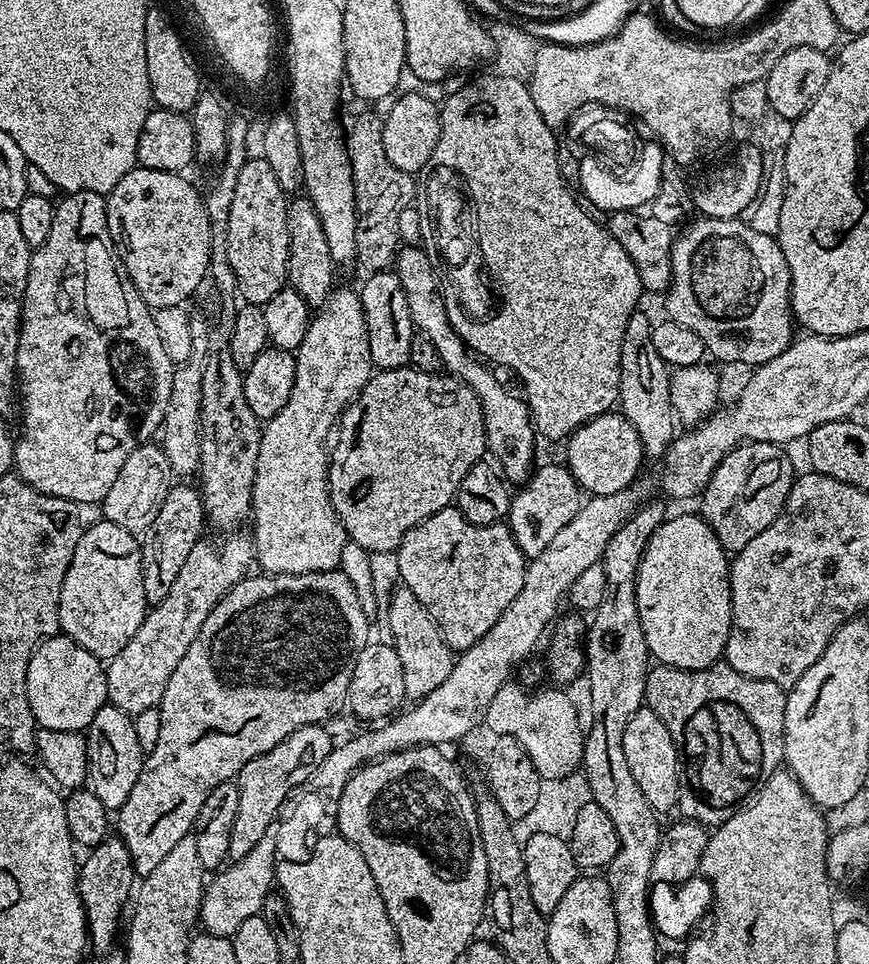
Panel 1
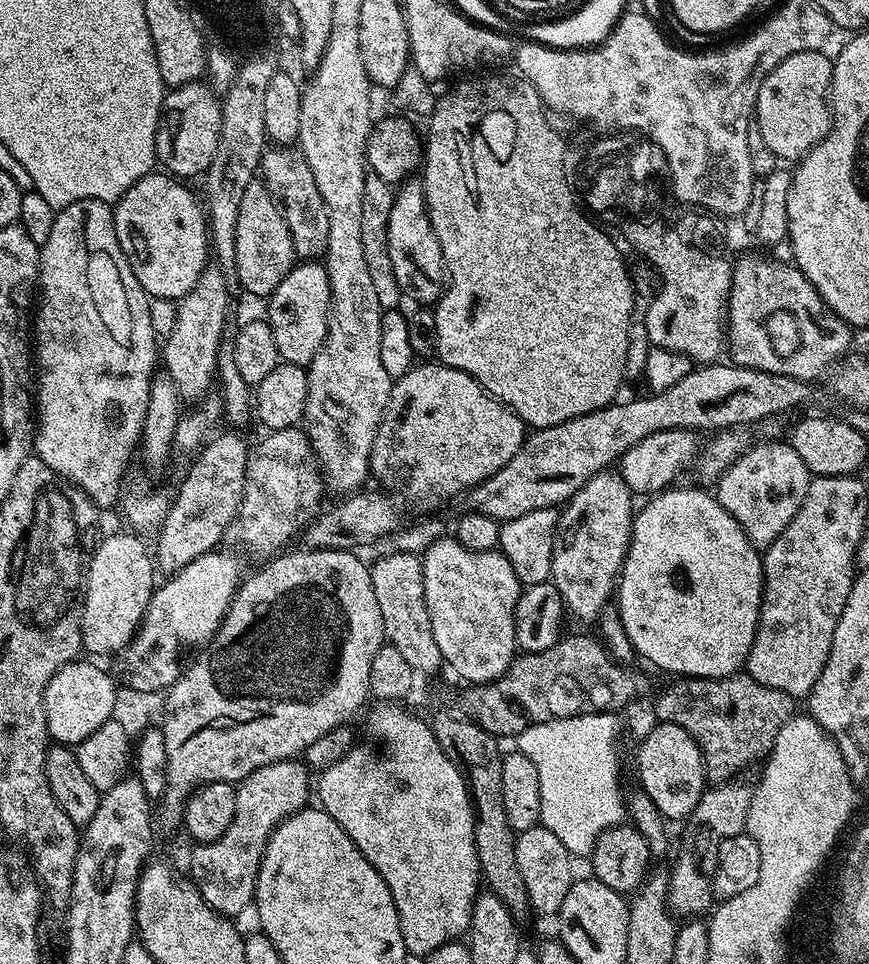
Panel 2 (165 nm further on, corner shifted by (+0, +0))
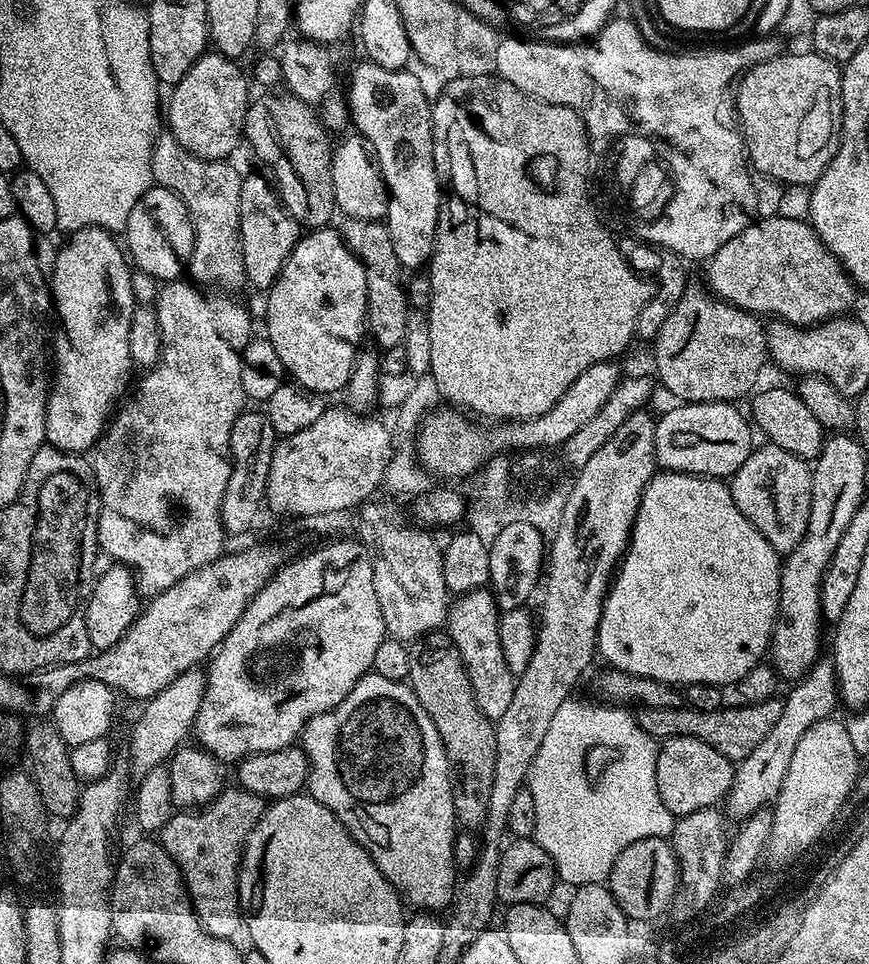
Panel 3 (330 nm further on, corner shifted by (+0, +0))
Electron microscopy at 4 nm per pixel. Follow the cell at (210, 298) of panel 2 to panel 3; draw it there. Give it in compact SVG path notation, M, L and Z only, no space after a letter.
M167 130L161 131L154 142L150 170L159 187L182 198L192 219L194 246L186 265L187 275L197 285L211 286L228 294L239 293L239 288L248 284L240 233L242 172L228 160L203 160L190 154L190 150L186 150L186 146L182 146L182 142Z

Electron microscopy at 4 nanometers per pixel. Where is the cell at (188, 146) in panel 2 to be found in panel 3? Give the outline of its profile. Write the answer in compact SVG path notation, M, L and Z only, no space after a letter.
M208 50L186 70L186 78L171 89L172 97L166 100L166 128L190 154L203 160L228 160L231 152L242 144L250 95L248 80L240 66L229 56Z

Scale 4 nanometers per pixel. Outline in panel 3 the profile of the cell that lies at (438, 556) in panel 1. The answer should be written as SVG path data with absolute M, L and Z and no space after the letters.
M481 590L457 595L451 601L446 621L447 634L454 646L458 646L458 654L462 654L462 662L468 671L474 702L478 702L478 710L482 710L482 714L493 722L500 720L502 714L506 714L510 701L514 698L514 686L517 682L510 666L506 666L502 644L498 642L500 614L495 596L491 591Z

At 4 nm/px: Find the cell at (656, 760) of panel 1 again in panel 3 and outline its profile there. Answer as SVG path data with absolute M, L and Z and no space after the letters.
M689 736L667 737L656 750L656 781L658 782L658 794L672 815L679 818L686 814L694 814L694 810L717 807L727 797L732 785L733 761L726 759L714 746L706 746L698 738Z

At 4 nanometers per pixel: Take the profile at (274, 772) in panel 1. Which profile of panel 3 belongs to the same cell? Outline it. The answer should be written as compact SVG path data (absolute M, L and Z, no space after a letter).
M232 786L203 808L177 811L158 834L168 857L180 868L200 925L214 938L232 940L235 932L241 931L240 862L248 835L264 816L265 807L265 797Z

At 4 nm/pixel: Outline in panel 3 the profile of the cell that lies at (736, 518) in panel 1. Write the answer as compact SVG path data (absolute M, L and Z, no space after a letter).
M765 443L763 447L753 447L746 462L742 462L742 466L738 466L736 473L731 476L732 497L738 510L742 510L742 514L755 526L758 534L762 534L762 538L766 538L766 542L770 542L770 546L774 546L776 552L787 554L799 548L804 535L808 533L812 505L812 468L809 461L798 458L778 446Z

